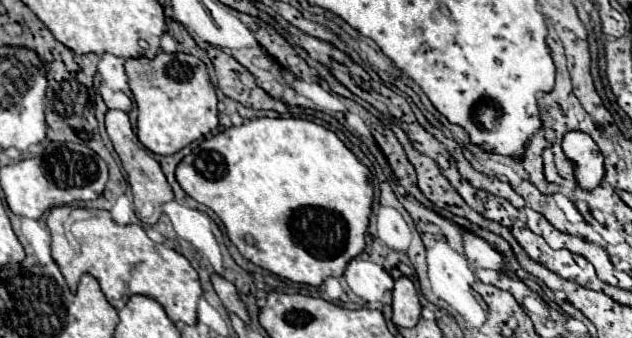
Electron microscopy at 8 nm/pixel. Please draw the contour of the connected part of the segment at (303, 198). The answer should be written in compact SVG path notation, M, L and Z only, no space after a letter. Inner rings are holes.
M255 118L251 122L245 122L241 126L231 126L207 140L203 140L201 144L197 144L177 166L175 172L177 182L181 184L181 188L195 198L197 202L205 204L207 208L211 208L221 222L227 228L227 236L229 240L239 248L239 252L251 260L253 264L281 276L281 278L289 278L293 282L301 282L301 284L311 284L311 286L321 286L325 282L325 278L335 276L341 278L345 272L345 266L349 264L349 260L353 260L355 256L359 256L365 250L365 232L367 232L367 224L369 224L369 216L371 216L371 204L373 204L373 184L371 184L371 172L369 168L339 140L339 136L333 130L327 130L311 120L303 120L303 118ZM245 236L249 236L253 240L253 244L245 241Z

